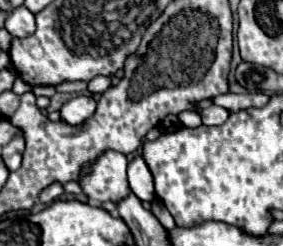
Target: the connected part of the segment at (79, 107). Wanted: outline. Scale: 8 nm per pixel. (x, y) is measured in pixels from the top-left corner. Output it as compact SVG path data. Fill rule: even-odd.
M77 96L77 98L69 100L59 110L59 114L61 114L61 120L65 124L75 126L75 124L83 124L83 120L89 120L93 116L93 112L95 112L95 106L97 104L95 104L95 100L91 96Z

